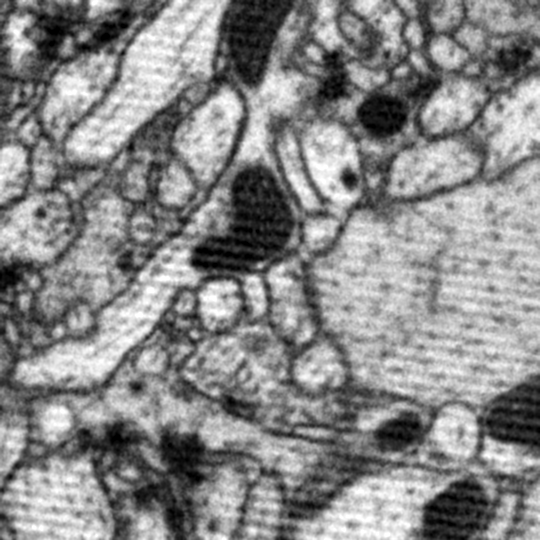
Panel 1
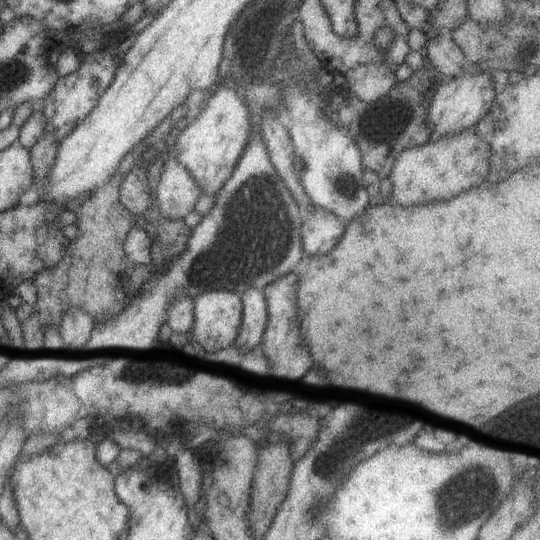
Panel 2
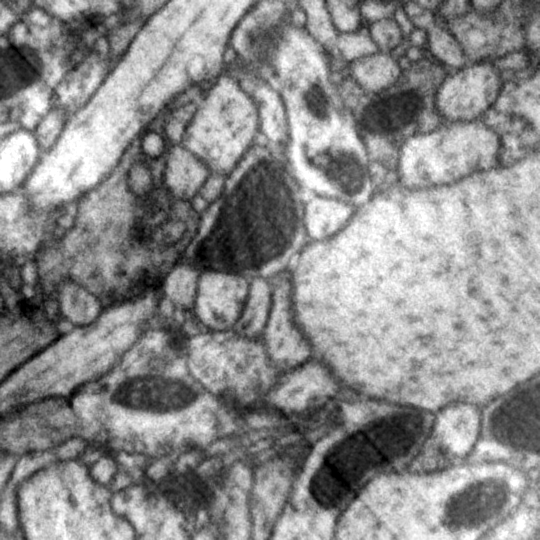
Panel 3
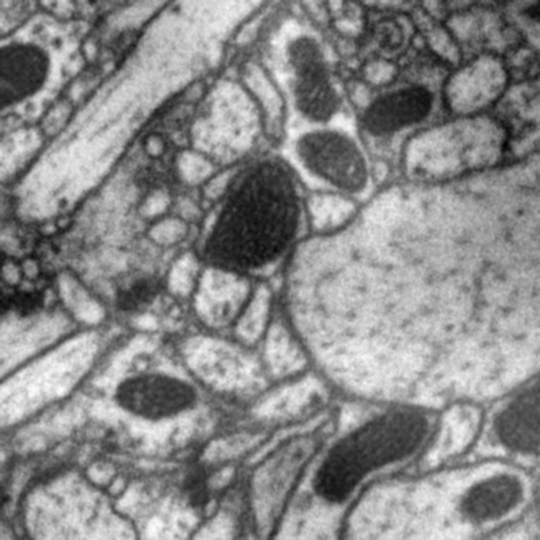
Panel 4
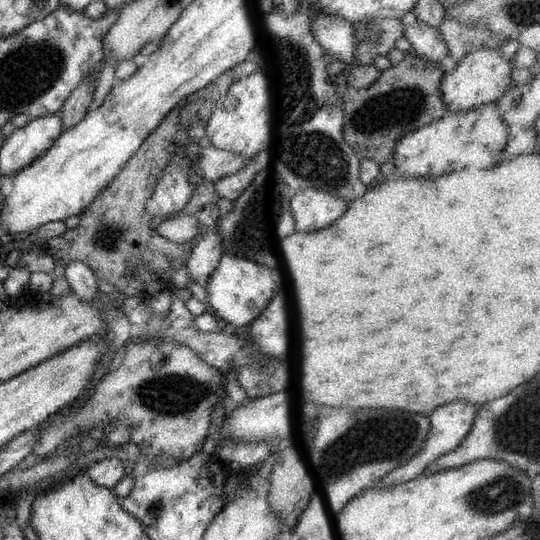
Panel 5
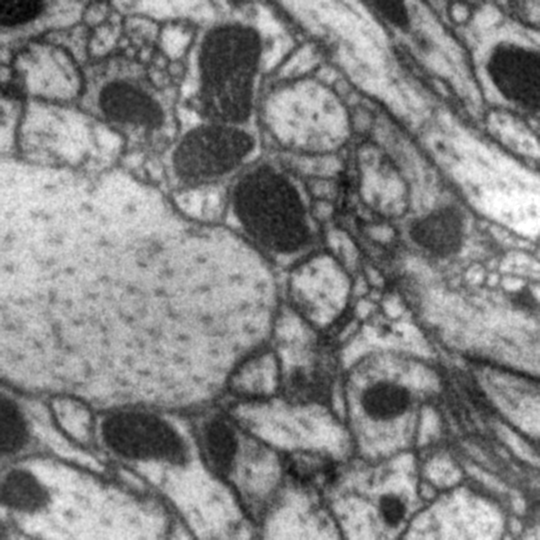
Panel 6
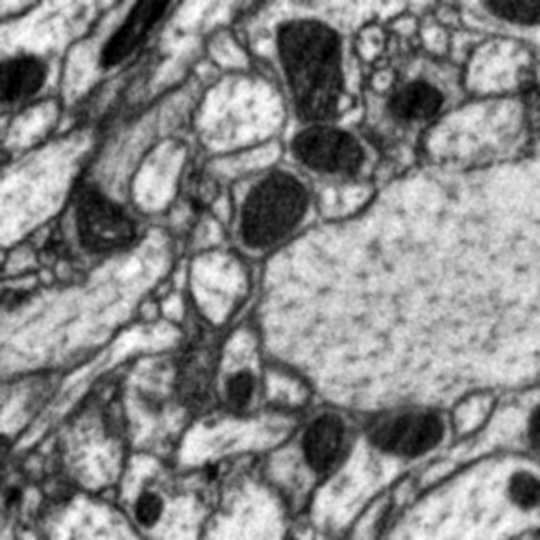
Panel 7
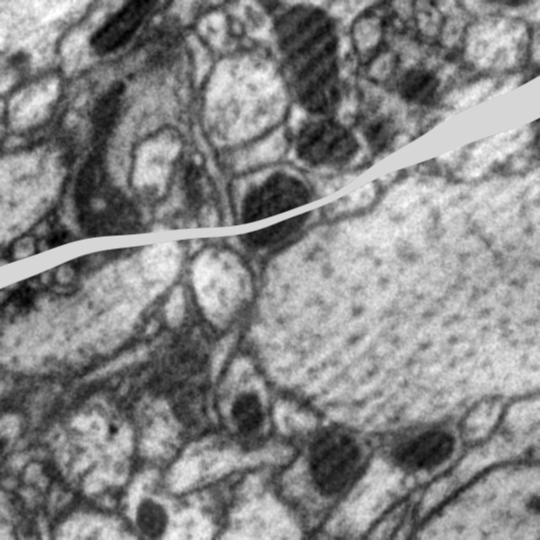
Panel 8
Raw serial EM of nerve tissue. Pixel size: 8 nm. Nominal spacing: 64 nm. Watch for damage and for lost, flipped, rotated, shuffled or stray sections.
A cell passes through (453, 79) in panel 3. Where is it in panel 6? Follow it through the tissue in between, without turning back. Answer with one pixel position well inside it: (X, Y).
(42, 71)

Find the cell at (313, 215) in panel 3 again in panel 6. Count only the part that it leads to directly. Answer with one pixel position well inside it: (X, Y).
(206, 202)

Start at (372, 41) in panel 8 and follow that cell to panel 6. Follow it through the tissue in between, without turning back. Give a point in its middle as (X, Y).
(174, 39)

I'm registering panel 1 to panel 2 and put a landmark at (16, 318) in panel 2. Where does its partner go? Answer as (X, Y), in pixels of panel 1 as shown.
(19, 302)

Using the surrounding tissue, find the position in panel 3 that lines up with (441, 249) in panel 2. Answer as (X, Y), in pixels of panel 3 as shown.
(444, 232)

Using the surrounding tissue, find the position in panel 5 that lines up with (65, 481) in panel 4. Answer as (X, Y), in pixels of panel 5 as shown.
(72, 480)

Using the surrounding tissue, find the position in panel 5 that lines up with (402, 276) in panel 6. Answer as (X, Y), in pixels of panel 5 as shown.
(152, 273)

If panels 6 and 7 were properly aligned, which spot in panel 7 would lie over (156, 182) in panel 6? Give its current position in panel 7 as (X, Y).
(383, 182)

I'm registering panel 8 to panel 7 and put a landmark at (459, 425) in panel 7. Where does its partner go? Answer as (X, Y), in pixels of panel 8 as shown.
(464, 439)

